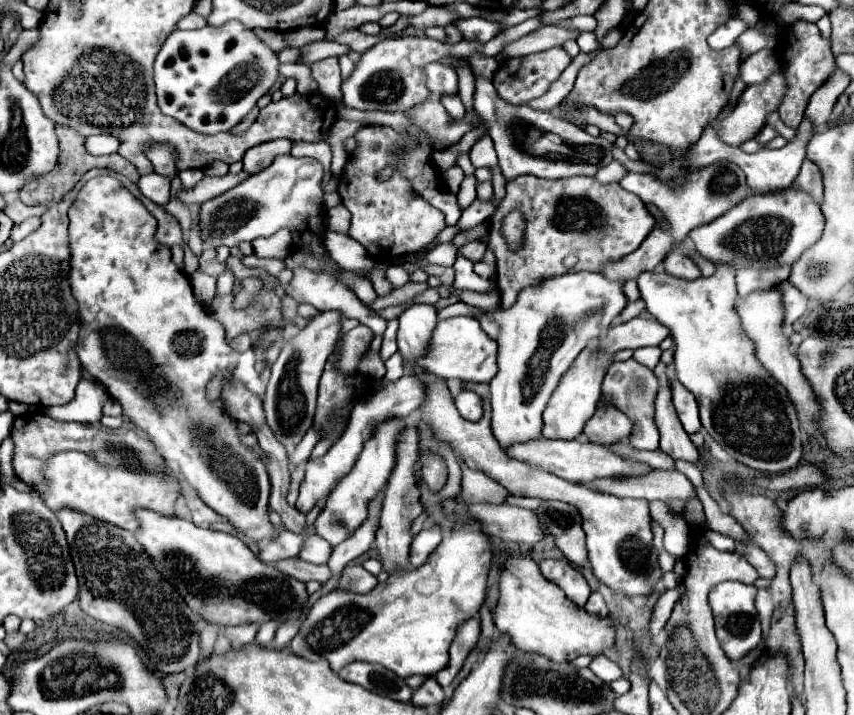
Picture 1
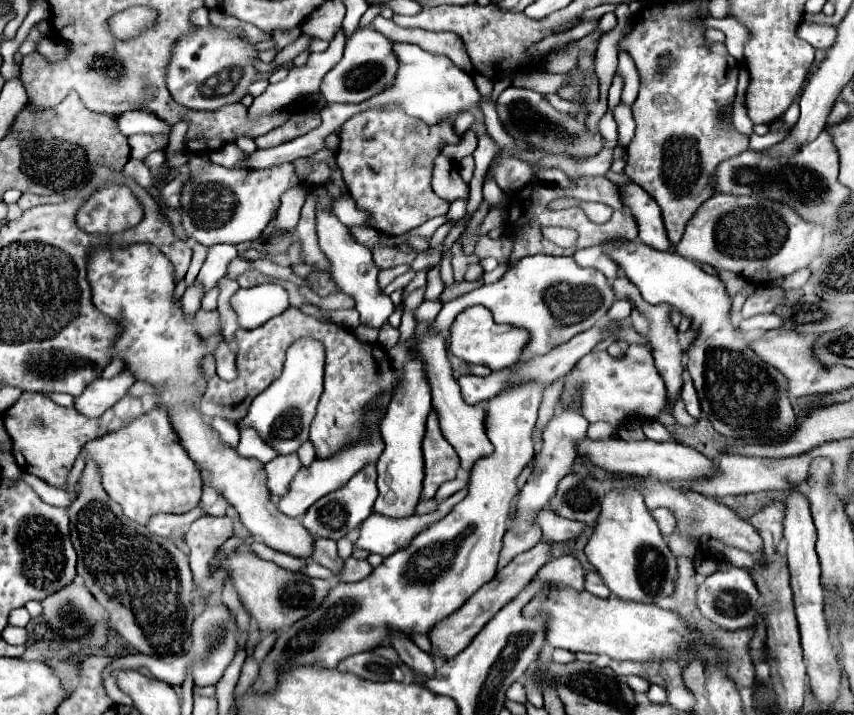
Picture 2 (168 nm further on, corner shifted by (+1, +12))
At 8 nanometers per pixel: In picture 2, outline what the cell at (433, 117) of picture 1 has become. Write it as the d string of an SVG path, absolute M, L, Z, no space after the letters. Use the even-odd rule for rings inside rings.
M368 110L364 114L356 114L340 128L340 148L336 152L336 162L342 170L344 182L362 210L372 214L372 226L388 236L400 236L424 224L434 216L442 216L448 212L448 202L438 198L430 186L434 160L440 150L448 144L458 144L460 136L456 134L450 122L440 122L436 126L428 126L418 118L406 116L402 110Z

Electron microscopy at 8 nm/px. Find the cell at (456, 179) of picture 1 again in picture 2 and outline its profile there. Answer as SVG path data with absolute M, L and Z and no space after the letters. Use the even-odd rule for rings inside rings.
M466 156L460 162L460 176L464 178L464 182L470 182L472 180L472 174L474 174L474 158L472 156Z

